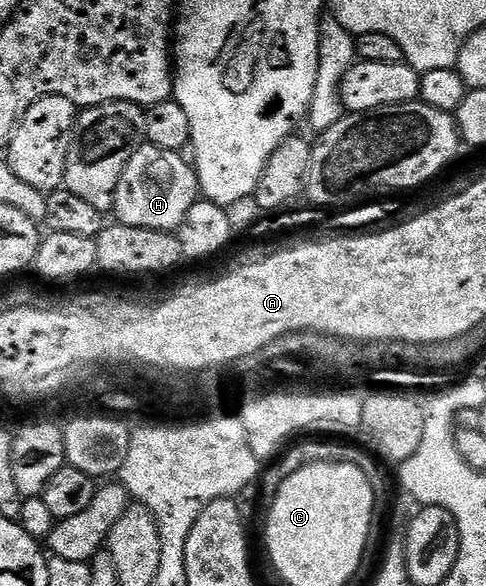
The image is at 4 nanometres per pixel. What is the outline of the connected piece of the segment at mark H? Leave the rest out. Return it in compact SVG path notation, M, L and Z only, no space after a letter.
M148 143L137 149L121 174L121 182L117 182L114 219L125 226L141 226L145 230L178 230L185 222L185 214L189 214L201 196L195 169L183 158L180 153L161 150Z

